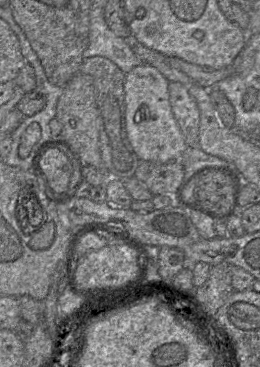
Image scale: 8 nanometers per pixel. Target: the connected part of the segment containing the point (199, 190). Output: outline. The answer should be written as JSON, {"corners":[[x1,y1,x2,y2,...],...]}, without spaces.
{"corners":[[205,168,184,185,183,198,187,203,217,215,227,215,234,208,238,185,229,169]]}

